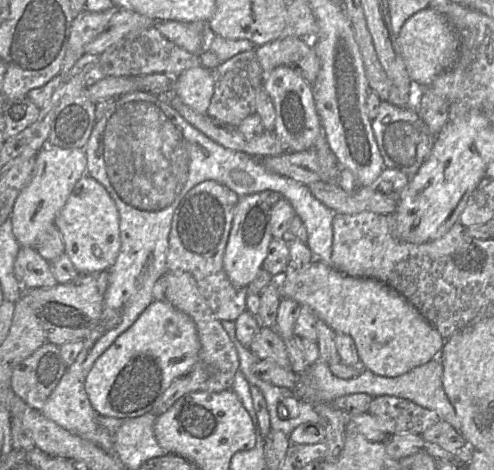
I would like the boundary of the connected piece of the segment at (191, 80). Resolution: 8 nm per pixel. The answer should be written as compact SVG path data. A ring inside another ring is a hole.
M202 65L183 71L176 77L175 94L188 107L206 114L214 92L211 70Z

